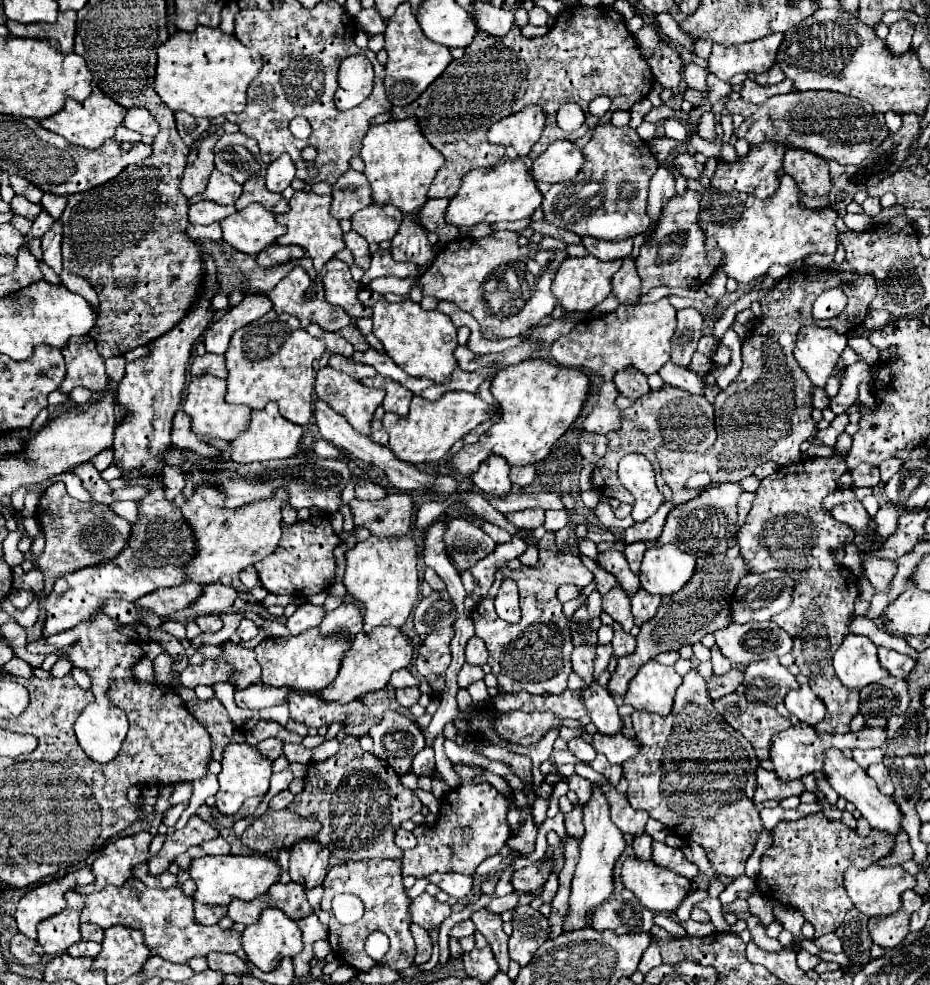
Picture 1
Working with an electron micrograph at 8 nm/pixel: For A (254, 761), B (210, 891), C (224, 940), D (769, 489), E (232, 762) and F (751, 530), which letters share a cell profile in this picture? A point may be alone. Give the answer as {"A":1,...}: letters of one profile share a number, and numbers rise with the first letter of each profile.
{"A":1,"B":2,"C":3,"D":4,"E":1,"F":4}

